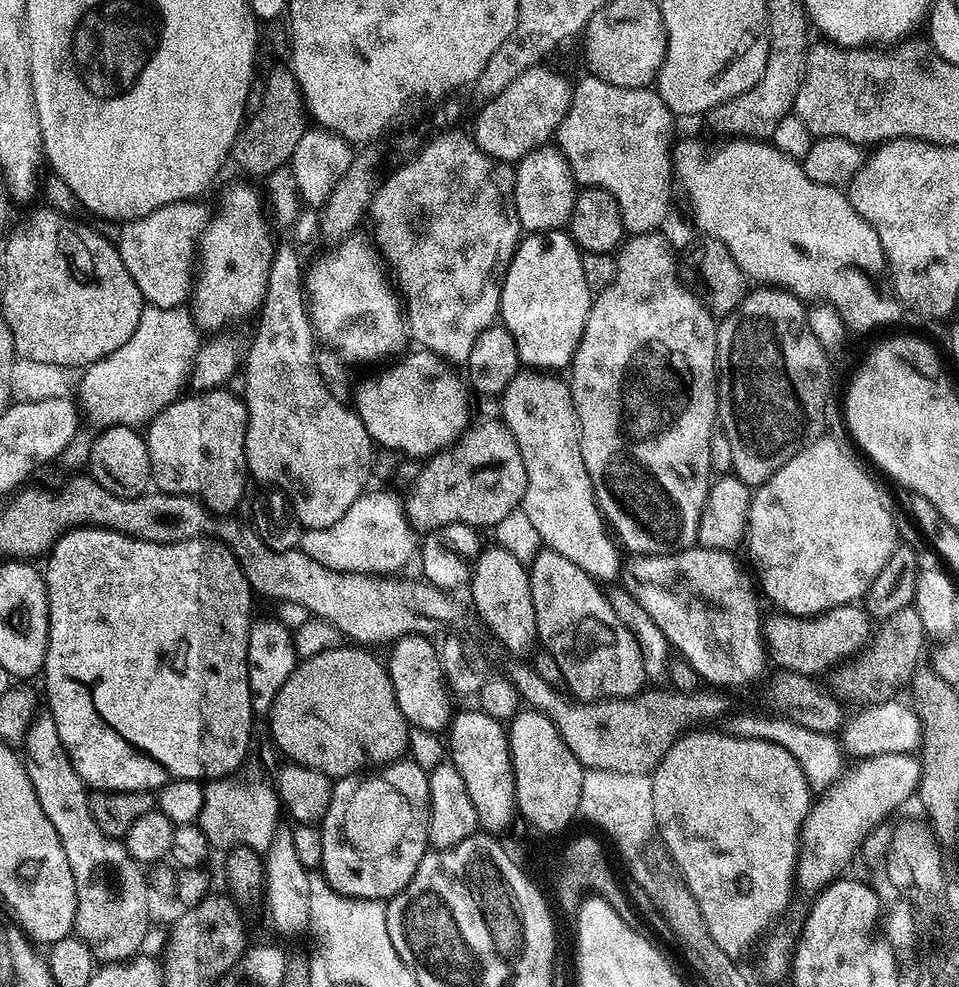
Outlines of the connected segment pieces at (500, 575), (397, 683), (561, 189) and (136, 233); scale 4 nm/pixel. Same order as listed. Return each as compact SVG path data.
M485 547L474 561L470 581L471 607L475 615L489 626L491 639L496 639L506 651L513 652L516 656L523 652L531 653L537 647L538 637L528 568L506 549L491 547Z
M417 634L401 636L391 648L392 653L386 656L386 667L394 686L394 698L398 698L402 714L412 728L443 733L452 723L454 707L452 708L453 693L448 687L437 645L428 636Z
M546 143L530 150L530 154L523 156L515 165L514 175L516 185L512 197L521 229L528 234L563 229L572 216L578 185L559 147Z
M179 200L154 210L154 214L146 214L137 220L129 220L120 224L122 238L118 241L118 247L122 266L130 270L130 278L134 278L134 286L138 286L138 290L151 307L178 308L189 299L194 283L194 259L198 254L198 239L208 223L209 215L209 211L205 211L200 202Z

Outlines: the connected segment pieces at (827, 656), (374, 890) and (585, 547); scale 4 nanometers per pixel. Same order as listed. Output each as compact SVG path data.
M859 603L843 604L817 616L772 614L763 621L762 639L767 655L777 669L819 677L819 672L831 669L856 654L870 638L870 617Z
M401 758L395 764L386 764L383 768L377 768L367 774L339 777L332 785L330 806L318 827L322 838L322 862L320 863L320 868L326 883L343 896L387 902L393 896L397 896L407 886L410 878L414 878L414 870L418 870L418 862L422 862L424 853L429 851L430 848L428 842L428 773L423 772L417 764L413 764L411 759Z
M521 370L517 372L506 390L499 397L499 415L510 434L514 436L518 450L521 451L525 466L526 484L522 509L532 526L540 535L541 541L551 551L570 558L574 566L586 570L586 574L597 582L615 581L622 567L622 558L616 554L618 544L610 535L606 521L596 503L596 495L590 482L590 474L582 462L580 445L580 423L574 410L574 398L567 379L559 380L559 375L544 370Z

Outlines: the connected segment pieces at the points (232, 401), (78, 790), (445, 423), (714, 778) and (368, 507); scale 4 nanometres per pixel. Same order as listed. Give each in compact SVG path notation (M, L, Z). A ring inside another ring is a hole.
M200 390L192 394L196 396L185 395L163 408L146 428L153 485L162 492L194 496L209 512L220 518L235 513L232 511L239 506L244 496L244 480L248 476L244 449L248 411L239 395L231 396L224 391L228 390Z
M37 711L26 732L22 759L30 786L34 786L34 794L38 794L38 806L42 806L42 814L50 818L50 826L58 830L62 850L66 850L66 862L70 862L70 874L74 874L74 935L101 965L133 959L143 949L140 947L148 936L148 923L152 920L152 900L148 897L150 880L120 840L98 830L98 822L94 822L94 814L90 814L90 789L78 770L74 770L66 746L62 746L62 738L58 738L58 726L54 726L51 712Z
M427 350L415 351L401 355L393 363L397 364L380 377L372 376L357 388L355 385L354 410L362 418L373 445L389 448L404 458L431 458L435 452L451 448L468 428L470 388L447 360Z
M692 730L681 736L672 745L672 749L660 759L656 771L651 773L654 822L656 823L658 837L665 843L665 848L685 885L694 896L694 901L698 902L698 910L701 912L706 930L710 937L714 938L718 950L724 950L729 956L738 958L747 944L788 904L790 892L792 888L794 890L796 858L800 845L800 827L804 824L808 810L814 803L814 792L808 787L808 779L804 776L802 766L798 766L794 754L790 754L790 750L782 750L782 746L778 746L774 742L738 738L737 736L729 736L720 730L717 732L700 731L704 730Z
M368 490L356 499L346 514L342 514L342 518L338 518L338 522L334 522L334 526L322 530L307 529L299 537L298 547L314 558L314 562L322 562L322 566L330 570L396 574L417 555L418 533L408 524L401 497Z

